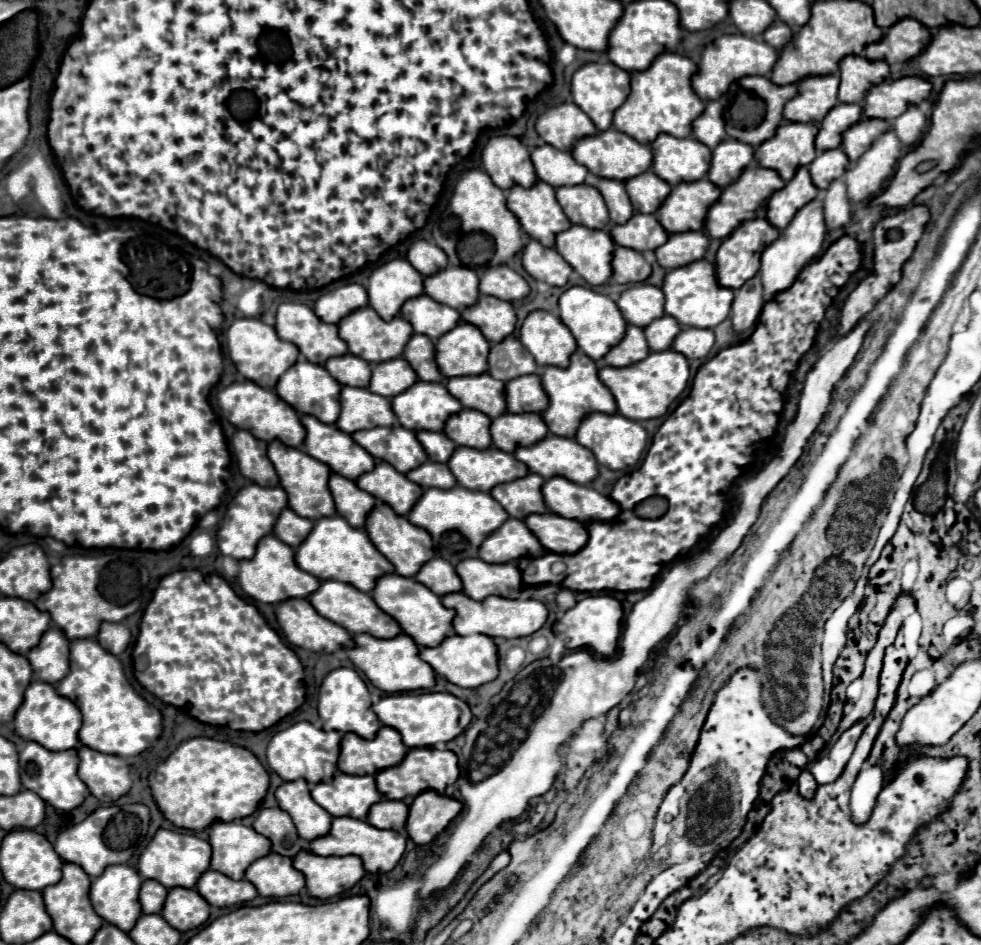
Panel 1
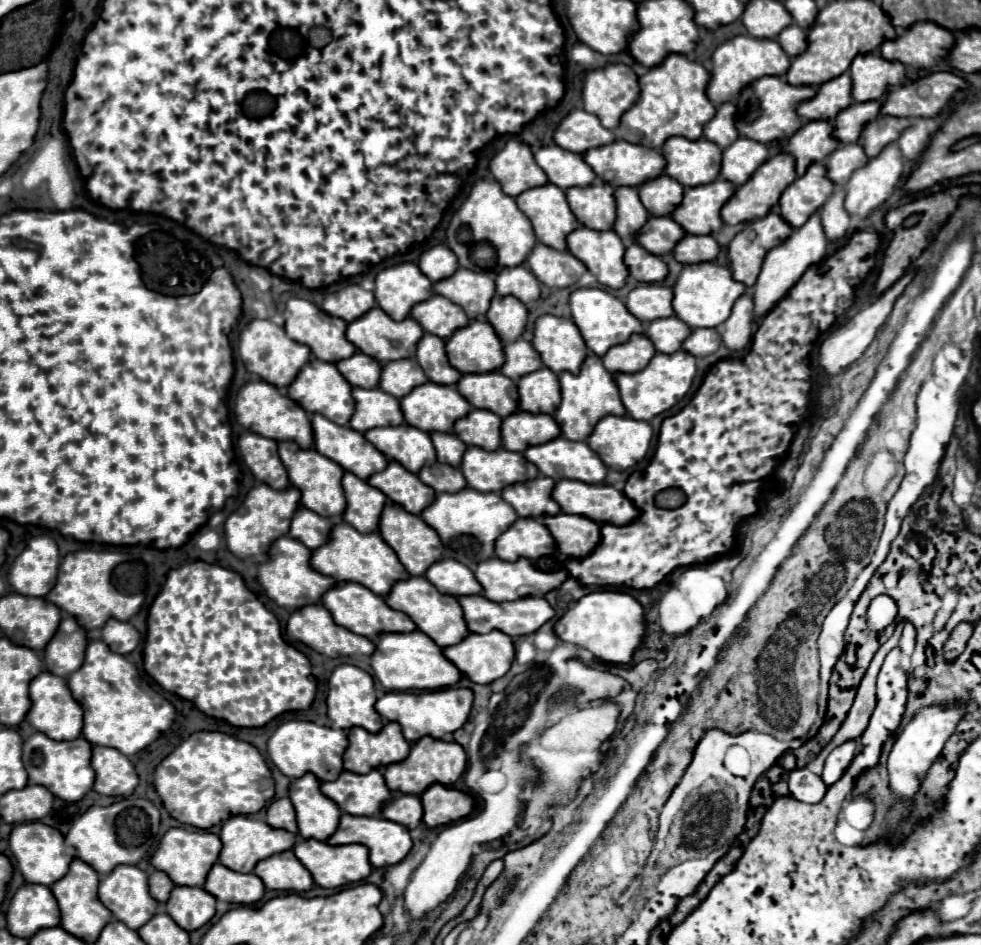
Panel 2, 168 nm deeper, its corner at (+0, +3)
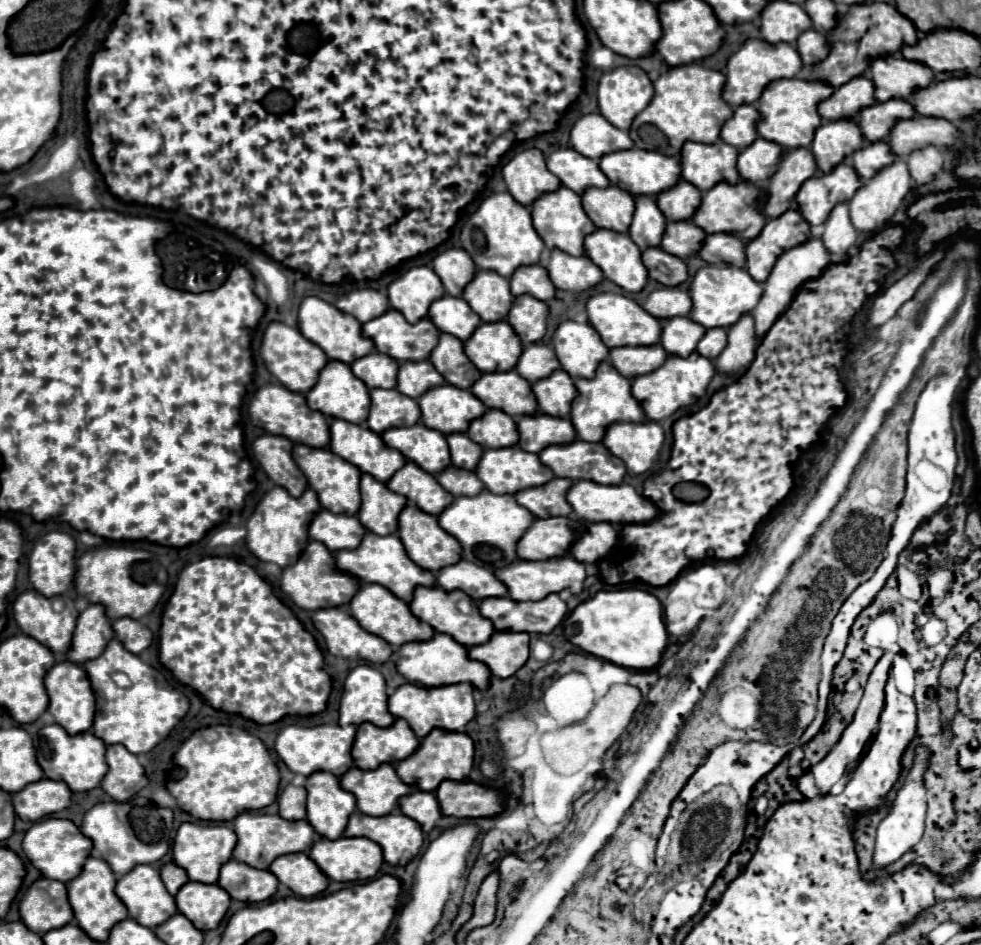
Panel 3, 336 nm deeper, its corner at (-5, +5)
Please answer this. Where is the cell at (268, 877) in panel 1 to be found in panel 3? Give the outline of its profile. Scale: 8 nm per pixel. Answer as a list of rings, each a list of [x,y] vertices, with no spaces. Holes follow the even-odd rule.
[[[289,853],[277,857],[269,871],[301,897],[317,897],[329,885],[327,875],[305,853]]]

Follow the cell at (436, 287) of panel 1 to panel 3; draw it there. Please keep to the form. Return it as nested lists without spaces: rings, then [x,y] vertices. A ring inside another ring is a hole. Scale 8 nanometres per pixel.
[[[477,271],[475,279],[465,287],[463,299],[469,303],[469,307],[483,319],[483,321],[503,321],[509,313],[509,307],[513,305],[513,295],[509,291],[509,279],[501,277],[495,271]]]

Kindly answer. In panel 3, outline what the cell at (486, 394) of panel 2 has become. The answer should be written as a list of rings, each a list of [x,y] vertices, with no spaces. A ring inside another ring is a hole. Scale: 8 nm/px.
[[[517,371],[485,373],[479,381],[475,381],[471,391],[487,407],[501,409],[511,417],[537,413],[537,399],[531,391],[531,383],[521,379]]]

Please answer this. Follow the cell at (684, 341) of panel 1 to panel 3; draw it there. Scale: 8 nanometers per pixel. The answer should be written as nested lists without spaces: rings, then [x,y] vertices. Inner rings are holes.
[[[707,329],[705,337],[697,345],[697,353],[705,355],[707,359],[717,359],[719,353],[725,349],[727,343],[727,329]]]

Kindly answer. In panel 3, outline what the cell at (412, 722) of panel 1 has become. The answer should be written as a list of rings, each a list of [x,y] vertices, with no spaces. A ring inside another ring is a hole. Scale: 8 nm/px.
[[[405,683],[389,697],[389,711],[393,717],[405,719],[419,739],[423,739],[425,735],[429,735],[431,729],[437,727],[447,731],[465,731],[465,725],[475,717],[473,687],[469,683],[441,685],[441,687],[421,687]]]

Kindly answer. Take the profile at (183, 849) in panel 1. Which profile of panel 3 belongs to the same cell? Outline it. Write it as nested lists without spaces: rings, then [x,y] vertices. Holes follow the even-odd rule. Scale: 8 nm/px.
[[[183,823],[173,841],[173,861],[187,871],[191,881],[217,883],[219,869],[223,863],[227,863],[231,859],[235,843],[237,843],[237,835],[233,835],[233,829],[229,829],[225,825]]]

